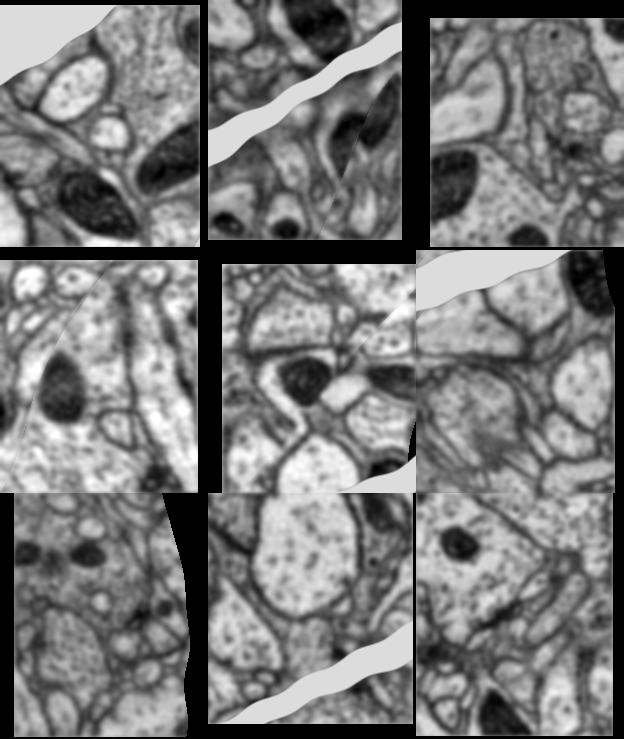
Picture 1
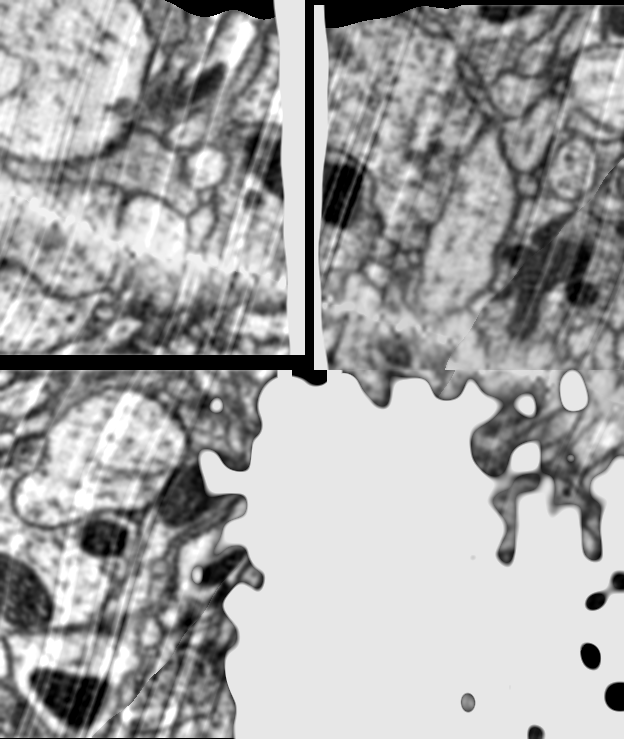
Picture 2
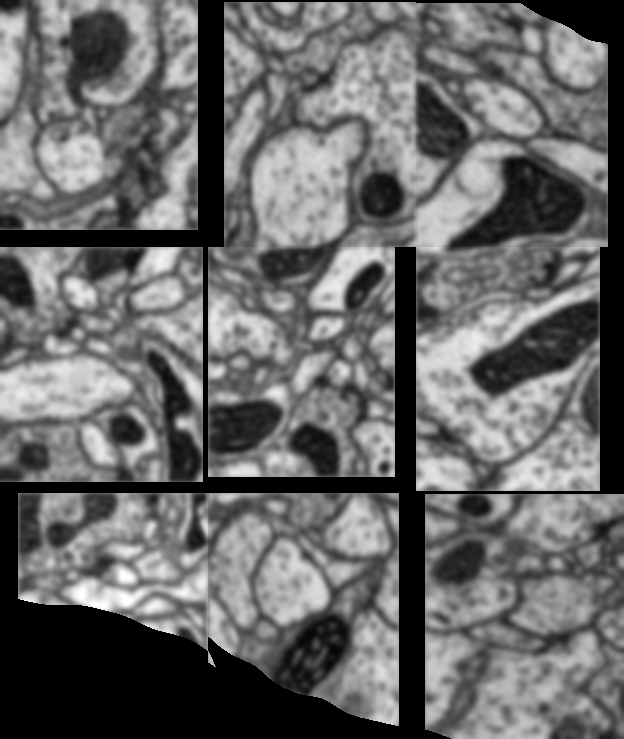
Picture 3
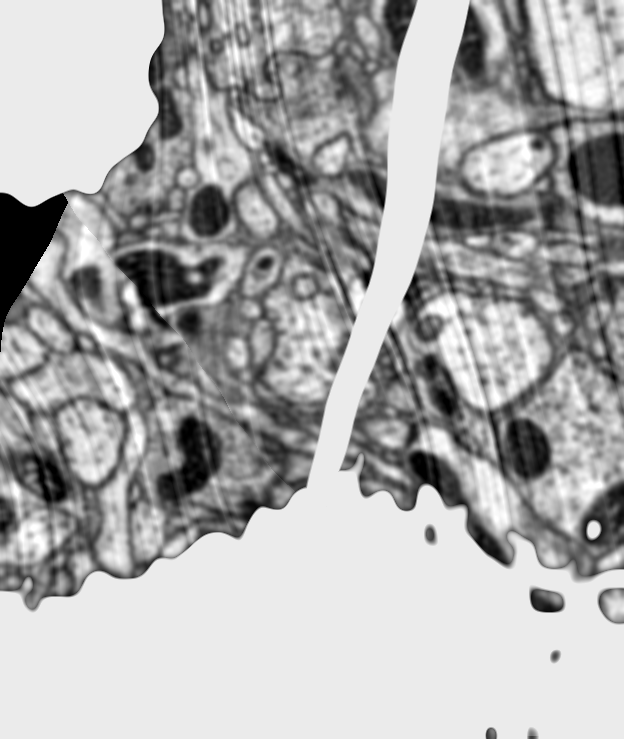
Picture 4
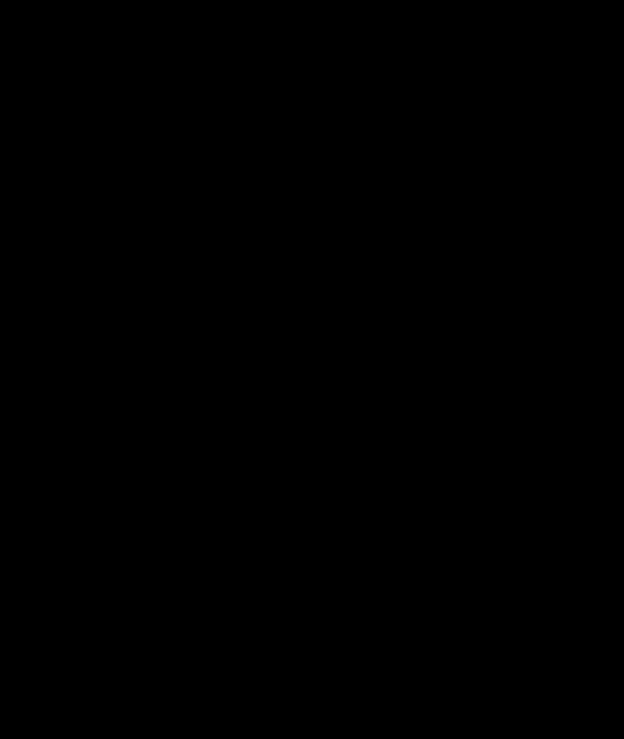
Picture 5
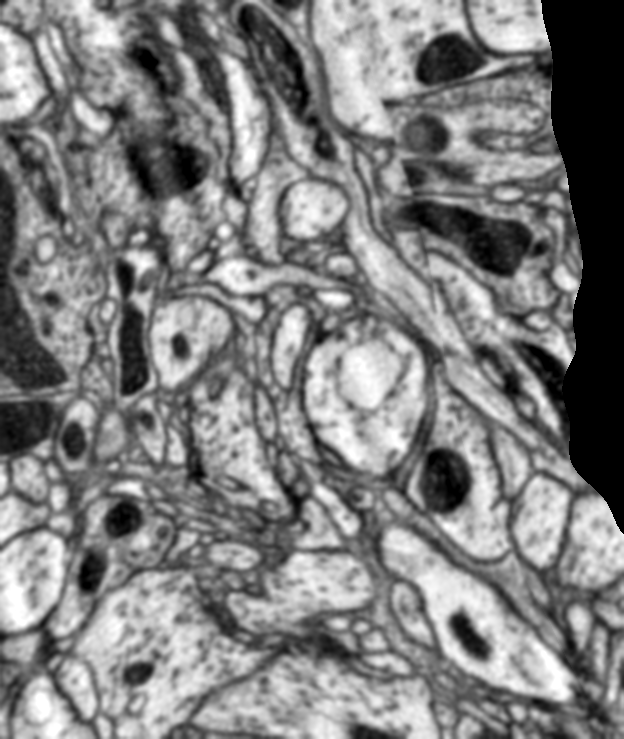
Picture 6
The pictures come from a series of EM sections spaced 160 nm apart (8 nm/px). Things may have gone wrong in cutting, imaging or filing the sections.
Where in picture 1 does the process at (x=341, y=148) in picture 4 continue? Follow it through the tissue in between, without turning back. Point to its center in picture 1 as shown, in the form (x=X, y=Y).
(x=29, y=281)

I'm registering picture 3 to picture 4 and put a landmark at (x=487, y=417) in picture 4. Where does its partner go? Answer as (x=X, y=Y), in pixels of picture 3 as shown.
(x=358, y=232)

